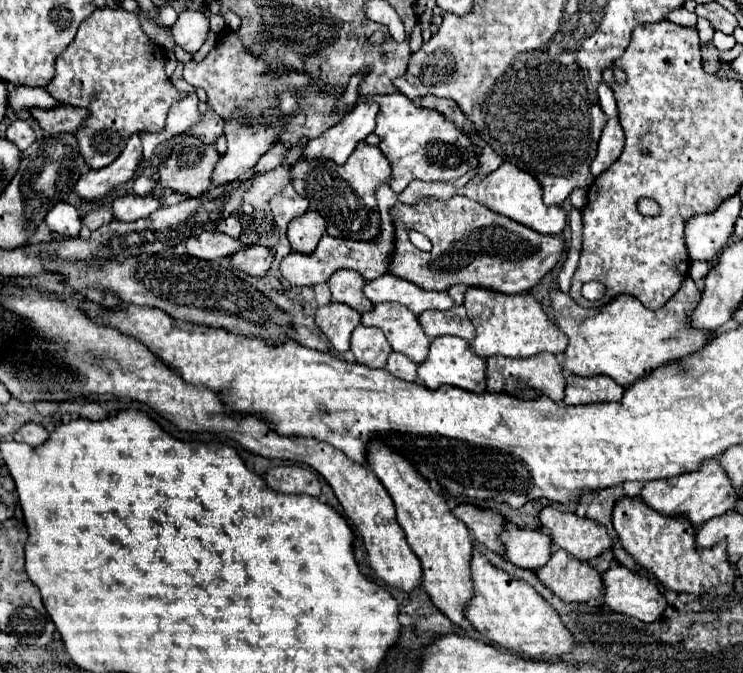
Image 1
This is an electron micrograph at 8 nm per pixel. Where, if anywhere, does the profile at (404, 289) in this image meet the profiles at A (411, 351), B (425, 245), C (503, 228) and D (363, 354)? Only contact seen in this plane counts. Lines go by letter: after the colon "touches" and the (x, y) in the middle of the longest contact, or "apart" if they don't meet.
A: touches (400, 304)
B: apart
C: touches (416, 283)
D: apart

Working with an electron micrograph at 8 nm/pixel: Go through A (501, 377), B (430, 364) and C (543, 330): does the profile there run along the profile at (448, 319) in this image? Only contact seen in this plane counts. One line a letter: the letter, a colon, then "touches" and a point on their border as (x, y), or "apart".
A: apart
B: touches (452, 335)
C: touches (470, 321)

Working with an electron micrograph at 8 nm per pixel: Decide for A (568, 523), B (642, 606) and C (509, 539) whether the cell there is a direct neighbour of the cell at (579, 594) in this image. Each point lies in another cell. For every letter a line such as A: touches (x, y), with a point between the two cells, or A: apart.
A: touches (571, 554)
B: touches (603, 585)
C: touches (547, 560)

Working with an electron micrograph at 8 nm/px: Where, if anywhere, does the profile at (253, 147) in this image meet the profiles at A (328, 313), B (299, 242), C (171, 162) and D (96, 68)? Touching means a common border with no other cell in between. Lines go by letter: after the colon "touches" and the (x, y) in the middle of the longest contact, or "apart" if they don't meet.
A: apart
B: apart
C: touches (213, 170)
D: apart

